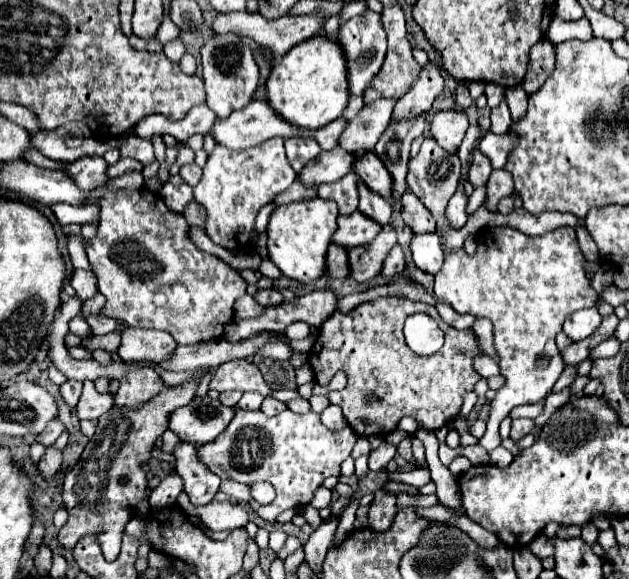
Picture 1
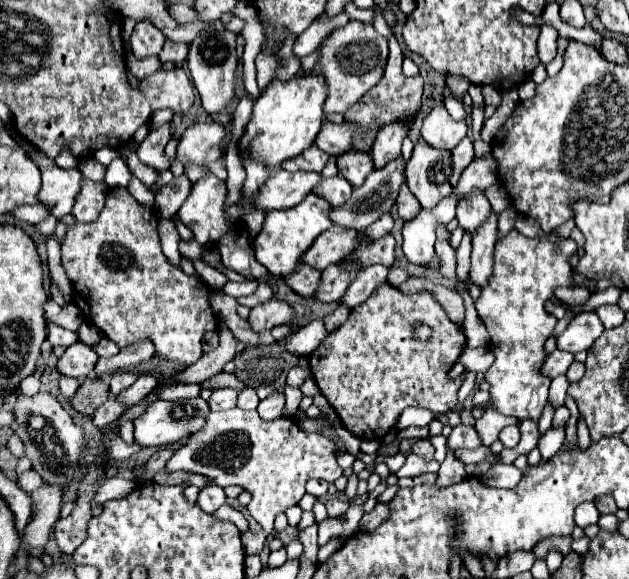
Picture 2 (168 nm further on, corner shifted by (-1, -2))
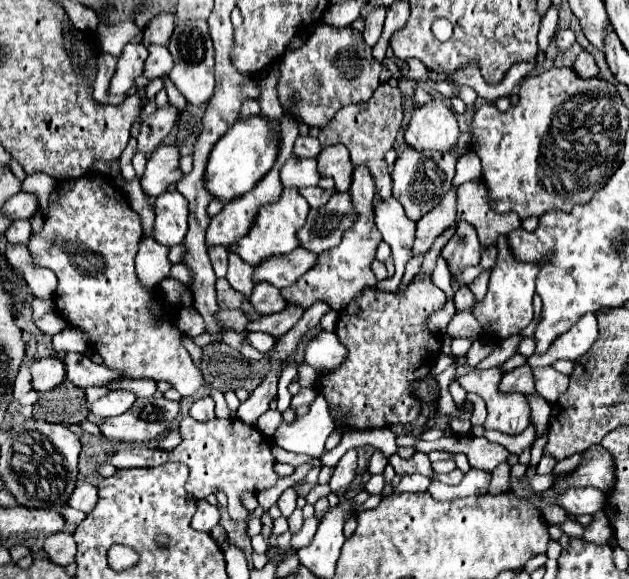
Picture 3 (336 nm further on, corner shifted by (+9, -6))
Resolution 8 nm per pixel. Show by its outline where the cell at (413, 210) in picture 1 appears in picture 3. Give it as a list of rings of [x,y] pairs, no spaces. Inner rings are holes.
[[[381,84],[367,102],[341,108],[337,112],[337,116],[333,116],[333,120],[321,128],[319,142],[321,142],[321,146],[333,146],[337,142],[345,144],[351,154],[353,166],[369,168],[379,198],[389,198],[391,196],[391,176],[389,176],[389,168],[387,168],[383,156],[387,150],[391,150],[395,136],[401,128],[401,120],[403,120],[403,106],[401,106],[399,90],[391,88],[389,84]]]

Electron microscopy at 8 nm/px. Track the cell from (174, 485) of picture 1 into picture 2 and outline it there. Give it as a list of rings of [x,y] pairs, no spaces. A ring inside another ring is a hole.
[[[233,408],[227,412],[211,412],[211,416],[207,416],[207,428],[191,436],[191,440],[167,460],[167,472],[183,470],[203,474],[221,488],[229,484],[243,486],[253,496],[253,502],[247,506],[249,514],[263,526],[265,534],[271,534],[275,516],[299,504],[305,494],[305,484],[311,478],[323,478],[333,484],[339,476],[343,476],[337,456],[359,454],[361,440],[343,424],[329,422],[325,416],[319,416],[317,420],[321,426],[335,432],[339,442],[325,436],[321,430],[303,430],[299,420],[293,416],[281,416],[279,420],[265,422],[259,418],[257,410]]]

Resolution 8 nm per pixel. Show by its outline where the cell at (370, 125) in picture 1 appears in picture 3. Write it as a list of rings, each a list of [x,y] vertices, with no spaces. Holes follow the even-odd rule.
[[[299,136],[295,140],[295,148],[293,148],[293,156],[297,158],[315,158],[321,152],[321,144],[317,138],[311,136]]]

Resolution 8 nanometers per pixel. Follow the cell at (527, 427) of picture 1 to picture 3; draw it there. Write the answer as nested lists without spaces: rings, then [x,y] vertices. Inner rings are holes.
[[[443,436],[435,442],[423,442],[419,440],[415,444],[415,448],[419,452],[431,452],[431,450],[441,450],[441,452],[449,452],[449,454],[465,454],[467,460],[469,460],[469,466],[475,468],[475,470],[485,470],[485,472],[491,472],[497,464],[505,462],[509,452],[507,448],[503,448],[501,444],[493,444],[489,440],[485,440],[483,436],[477,438],[477,436]]]

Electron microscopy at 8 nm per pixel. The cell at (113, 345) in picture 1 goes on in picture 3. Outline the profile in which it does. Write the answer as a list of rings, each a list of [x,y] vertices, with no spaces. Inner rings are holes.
[[[43,358],[31,364],[31,386],[37,392],[47,392],[65,380],[65,368],[57,358]]]

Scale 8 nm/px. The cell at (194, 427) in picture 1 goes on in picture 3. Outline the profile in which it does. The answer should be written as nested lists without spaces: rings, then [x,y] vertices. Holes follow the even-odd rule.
[[[137,398],[135,404],[121,416],[103,418],[99,424],[107,440],[145,444],[147,440],[165,434],[177,418],[179,402],[167,398]]]

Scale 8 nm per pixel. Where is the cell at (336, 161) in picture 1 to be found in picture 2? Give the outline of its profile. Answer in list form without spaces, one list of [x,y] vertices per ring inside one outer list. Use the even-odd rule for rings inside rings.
[[[277,170],[277,176],[263,184],[263,192],[259,192],[259,208],[263,210],[279,210],[291,208],[305,200],[307,194],[323,180],[321,172],[287,172]]]

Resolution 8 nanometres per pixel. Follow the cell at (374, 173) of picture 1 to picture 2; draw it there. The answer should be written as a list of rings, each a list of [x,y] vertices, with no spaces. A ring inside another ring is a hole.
[[[351,150],[337,158],[337,166],[339,166],[339,174],[343,178],[347,178],[353,186],[359,186],[365,182],[365,178],[373,170],[373,160],[367,152]]]

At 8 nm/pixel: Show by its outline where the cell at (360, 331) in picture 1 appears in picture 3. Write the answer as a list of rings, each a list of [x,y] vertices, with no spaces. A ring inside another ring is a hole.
[[[431,272],[417,274],[405,294],[393,294],[383,290],[367,290],[349,308],[343,308],[339,312],[339,324],[337,324],[337,336],[347,346],[349,356],[343,362],[341,368],[323,374],[317,382],[317,388],[323,388],[325,400],[331,408],[331,416],[343,420],[345,424],[357,428],[357,430],[371,430],[371,428],[385,428],[393,424],[409,424],[419,416],[419,400],[409,394],[409,384],[415,384],[421,380],[421,376],[427,374],[429,366],[433,364],[435,356],[441,350],[441,338],[431,334],[427,330],[427,318],[429,314],[441,310],[445,306],[445,294],[439,290],[433,280]]]

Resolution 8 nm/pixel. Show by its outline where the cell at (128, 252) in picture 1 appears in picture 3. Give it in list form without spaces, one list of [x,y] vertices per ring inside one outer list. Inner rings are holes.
[[[91,174],[91,176],[65,180],[59,184],[59,200],[49,202],[45,224],[39,232],[31,232],[27,250],[35,266],[49,268],[55,272],[57,312],[61,314],[61,318],[67,320],[67,324],[81,328],[83,332],[89,334],[91,348],[103,356],[107,368],[133,380],[139,380],[139,378],[149,378],[155,382],[165,380],[181,396],[193,396],[193,394],[203,394],[203,392],[211,394],[217,404],[219,418],[231,418],[233,412],[227,408],[223,392],[211,390],[203,384],[199,368],[193,364],[191,356],[183,348],[181,332],[173,324],[173,316],[175,316],[173,306],[163,298],[161,292],[157,298],[153,292],[145,290],[139,284],[135,276],[135,254],[137,254],[137,246],[141,238],[143,238],[141,216],[135,210],[131,210],[129,202],[123,198],[115,182],[103,174]]]

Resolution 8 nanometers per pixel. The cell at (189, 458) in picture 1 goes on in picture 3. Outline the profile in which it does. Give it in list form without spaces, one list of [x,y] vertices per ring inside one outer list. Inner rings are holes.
[[[205,500],[197,502],[197,512],[191,520],[191,528],[199,532],[211,532],[211,528],[219,522],[219,510],[217,506],[211,506]]]

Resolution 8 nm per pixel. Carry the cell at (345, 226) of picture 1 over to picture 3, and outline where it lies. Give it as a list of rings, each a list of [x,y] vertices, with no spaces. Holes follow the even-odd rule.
[[[295,248],[285,256],[269,256],[261,264],[255,266],[253,284],[269,282],[275,288],[287,288],[297,282],[313,264],[317,256],[305,252],[303,248]]]

